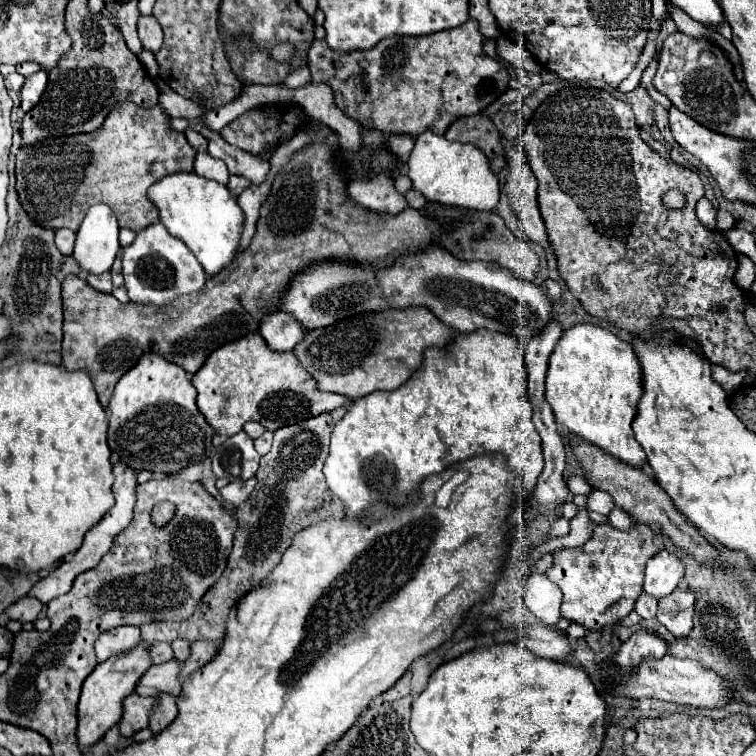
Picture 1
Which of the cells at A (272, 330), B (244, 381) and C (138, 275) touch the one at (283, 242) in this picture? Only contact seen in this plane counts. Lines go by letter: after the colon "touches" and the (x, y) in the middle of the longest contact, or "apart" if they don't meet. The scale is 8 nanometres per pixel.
A: touches (262, 318)
B: touches (219, 347)
C: touches (172, 300)

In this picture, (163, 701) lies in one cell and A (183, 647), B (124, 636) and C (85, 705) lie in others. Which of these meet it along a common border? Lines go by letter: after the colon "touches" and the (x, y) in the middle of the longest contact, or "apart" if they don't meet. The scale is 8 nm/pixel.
A: apart
B: apart
C: apart

